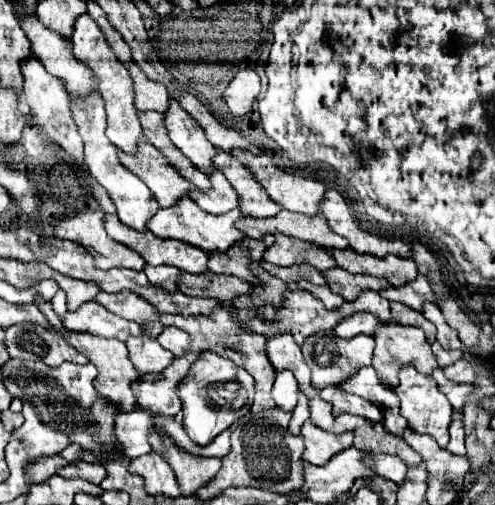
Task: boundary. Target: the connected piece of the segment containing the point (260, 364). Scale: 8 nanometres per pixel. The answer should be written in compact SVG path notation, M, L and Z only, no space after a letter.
M218 307L218 311L206 319L202 319L202 315L198 315L198 317L162 315L160 321L164 325L174 325L174 327L188 331L192 335L192 341L194 341L194 351L210 349L210 351L220 353L222 357L232 359L236 365L246 367L248 373L256 381L256 399L270 399L270 389L274 383L274 371L270 371L270 363L266 363L266 355L262 355L262 347L266 343L262 335L246 333L246 331L242 331L242 327L238 327L238 323L230 323L230 317L226 315L226 311L222 311L222 307Z

